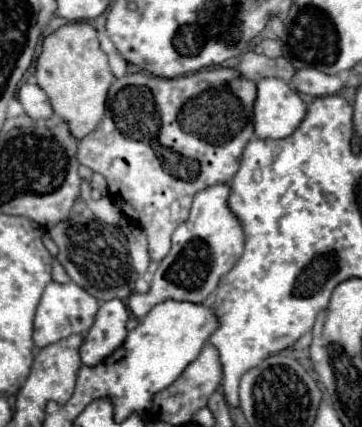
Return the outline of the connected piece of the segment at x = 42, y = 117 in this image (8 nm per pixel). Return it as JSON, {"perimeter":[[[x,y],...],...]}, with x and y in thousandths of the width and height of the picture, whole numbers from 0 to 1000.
{"perimeter":[[[66,194],[50,213],[50,232],[77,274],[94,283],[127,283],[144,274],[144,251],[133,222],[94,194]]]}

